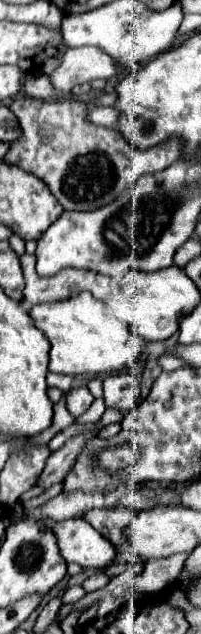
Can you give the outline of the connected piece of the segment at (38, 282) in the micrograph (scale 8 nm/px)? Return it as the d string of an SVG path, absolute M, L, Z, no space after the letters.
M24 253L20 265L26 279L24 299L32 305L44 301L60 301L72 297L80 291L90 291L96 299L106 299L110 295L110 277L102 273L92 273L86 269L62 269L56 277L40 277L36 273L36 257Z

